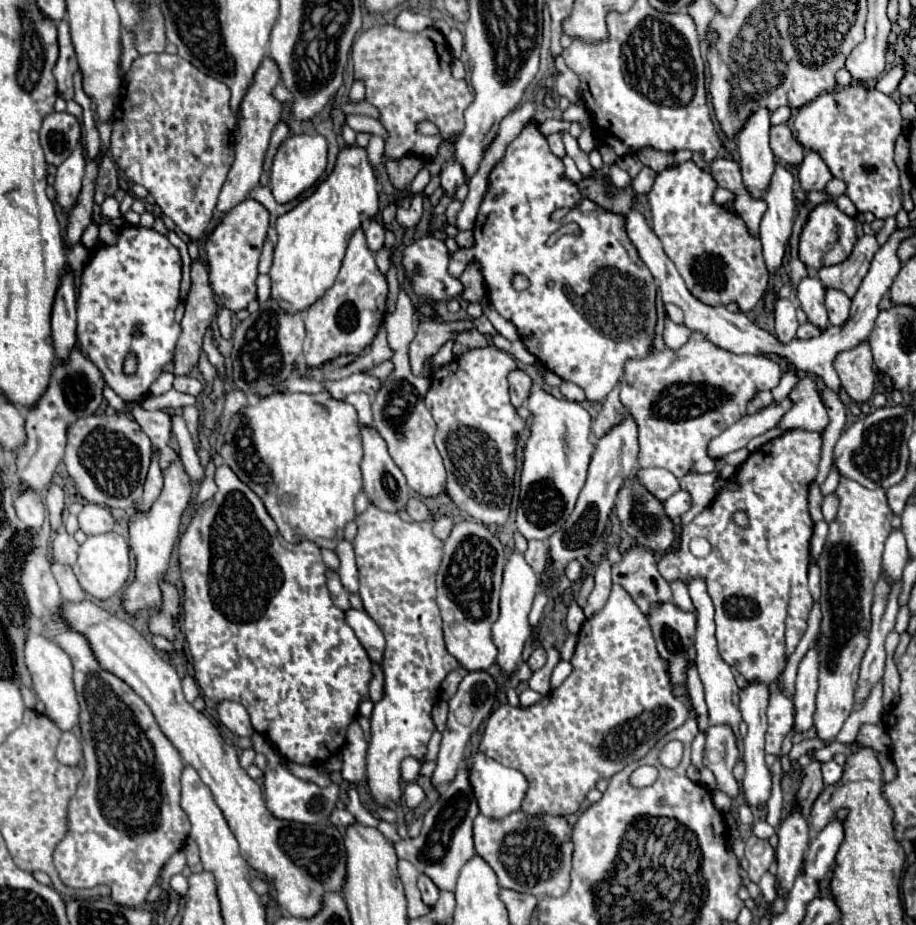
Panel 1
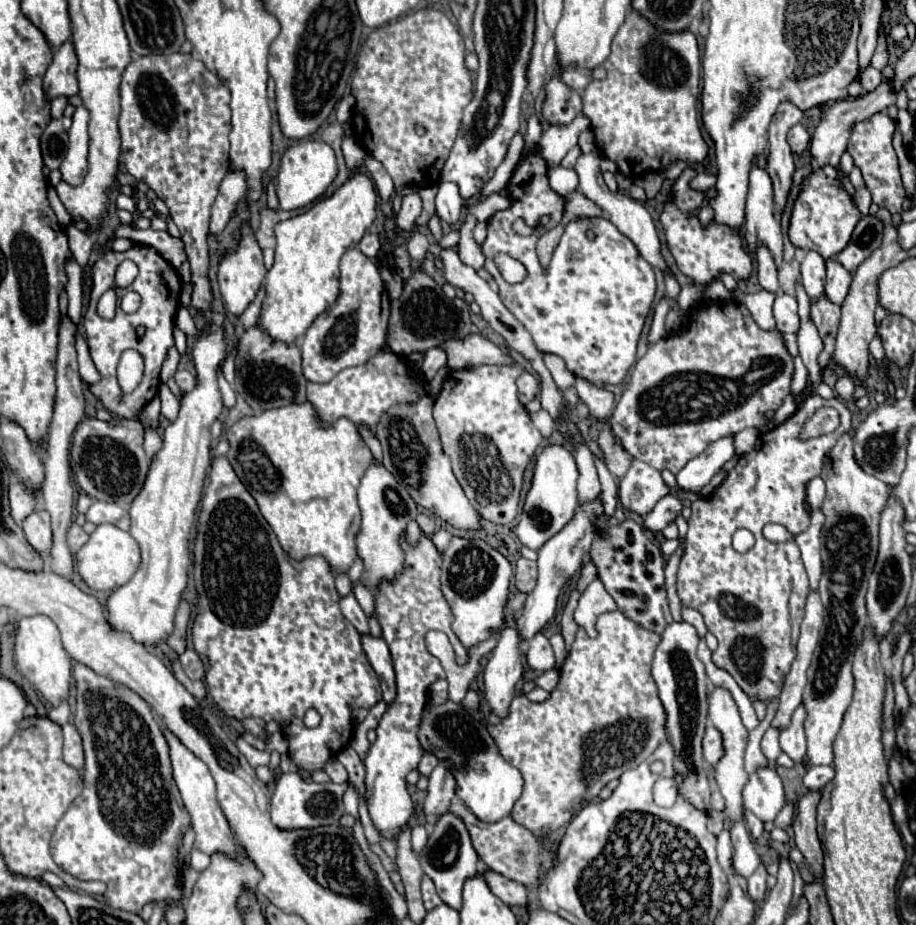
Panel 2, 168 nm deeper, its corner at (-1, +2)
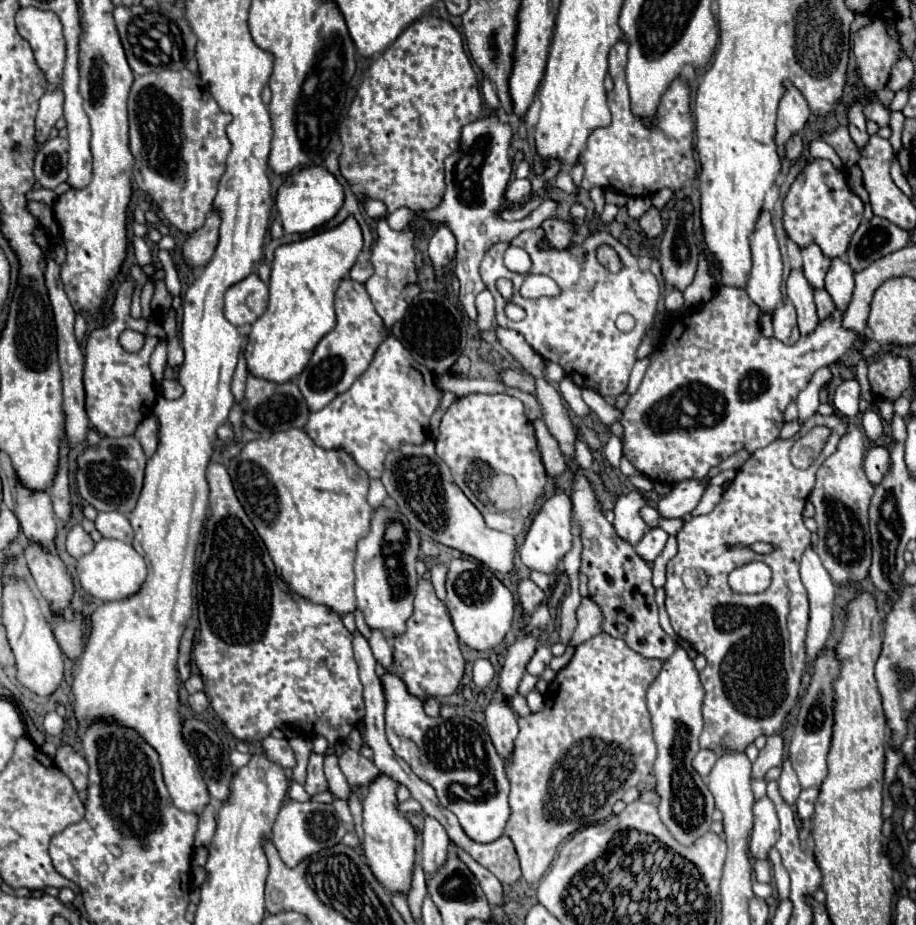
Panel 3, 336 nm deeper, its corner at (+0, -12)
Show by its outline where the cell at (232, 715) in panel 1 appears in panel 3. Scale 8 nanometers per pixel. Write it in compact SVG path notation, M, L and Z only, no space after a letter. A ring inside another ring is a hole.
M266 736L262 740L262 746L264 746L264 752L266 756L280 764L282 768L294 768L296 766L296 758L294 758L294 752L288 744L286 738L274 738L274 736Z

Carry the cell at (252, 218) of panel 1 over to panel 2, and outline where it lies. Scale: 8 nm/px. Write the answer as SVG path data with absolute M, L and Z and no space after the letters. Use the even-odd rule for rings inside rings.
M249 224L241 226L241 240L237 242L237 246L231 252L225 252L219 260L219 270L217 270L217 286L219 286L219 294L223 298L225 310L233 316L239 316L255 298L259 286L265 280L265 266L263 266L263 254L261 248L255 240L253 228Z

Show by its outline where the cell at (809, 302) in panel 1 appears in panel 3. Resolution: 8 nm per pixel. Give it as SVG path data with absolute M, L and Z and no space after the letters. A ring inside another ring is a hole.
M810 244L802 248L804 258L804 274L814 288L824 288L824 276L830 268L830 260L822 254L818 244Z

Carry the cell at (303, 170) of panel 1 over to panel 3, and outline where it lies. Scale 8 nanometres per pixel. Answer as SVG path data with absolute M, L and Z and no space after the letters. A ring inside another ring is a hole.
M310 166L302 168L294 174L290 174L284 184L278 188L276 196L276 208L284 226L284 232L290 234L308 234L326 222L330 222L336 212L344 204L344 190L338 184L338 180L322 166Z

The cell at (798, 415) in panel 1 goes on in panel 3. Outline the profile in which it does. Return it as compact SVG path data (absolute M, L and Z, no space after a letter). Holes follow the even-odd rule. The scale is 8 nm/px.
M800 268L792 270L788 280L786 280L786 294L792 300L796 312L798 312L798 328L802 334L808 334L816 328L818 314L816 314L816 304L812 298L812 286L806 280L804 272Z

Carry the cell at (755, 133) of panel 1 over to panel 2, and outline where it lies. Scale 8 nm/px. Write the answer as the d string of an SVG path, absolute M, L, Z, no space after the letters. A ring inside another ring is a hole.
M753 160L753 168L751 168L751 174L749 174L749 194L747 194L745 218L747 218L747 224L745 224L745 240L749 244L749 250L755 250L757 244L763 242L771 250L771 254L775 258L775 264L779 266L781 264L781 254L783 254L781 224L779 224L777 214L773 210L773 186L771 186L771 178L769 178L767 170L757 164L757 160Z

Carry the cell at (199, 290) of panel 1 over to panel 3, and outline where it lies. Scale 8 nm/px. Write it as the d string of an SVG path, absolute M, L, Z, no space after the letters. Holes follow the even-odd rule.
M160 70L138 76L132 84L128 98L128 116L130 116L130 150L136 158L134 162L134 180L148 192L162 214L178 230L192 232L204 224L206 214L212 210L212 200L216 196L218 180L226 170L226 158L230 152L230 140L226 136L226 126L232 122L232 116L222 112L208 88L202 84L200 76L190 70Z

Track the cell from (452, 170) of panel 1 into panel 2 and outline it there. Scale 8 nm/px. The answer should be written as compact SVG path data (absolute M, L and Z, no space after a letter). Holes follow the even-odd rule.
M441 182L439 192L437 192L437 216L447 222L447 224L457 224L461 218L461 208L463 208L463 198L457 190L455 182Z

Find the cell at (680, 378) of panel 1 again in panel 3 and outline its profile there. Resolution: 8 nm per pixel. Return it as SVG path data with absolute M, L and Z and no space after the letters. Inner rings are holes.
M718 284L714 294L716 296L700 308L688 310L674 320L676 324L670 326L670 330L684 330L684 334L668 338L652 352L646 376L622 414L624 456L628 456L636 470L652 482L678 484L688 478L702 480L710 468L718 466L734 452L744 448L752 454L754 450L774 442L784 426L786 406L808 386L812 374L820 366L836 362L858 340L854 330L846 330L842 326L844 312L834 310L812 334L806 334L796 344L786 346L776 338L762 336L760 310L752 304L746 290Z

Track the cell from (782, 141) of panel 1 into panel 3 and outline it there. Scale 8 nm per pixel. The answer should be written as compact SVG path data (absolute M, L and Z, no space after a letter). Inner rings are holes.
M794 134L788 142L786 142L786 158L790 160L798 160L800 154L804 150L804 144L802 144L802 138L798 134Z

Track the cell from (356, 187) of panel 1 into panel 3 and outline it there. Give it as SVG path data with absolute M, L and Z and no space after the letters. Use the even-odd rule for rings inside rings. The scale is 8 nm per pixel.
M350 216L344 224L338 228L318 232L306 240L284 244L276 250L274 262L272 262L272 276L270 276L270 300L266 312L252 324L252 330L248 334L248 342L244 348L246 366L248 372L256 378L264 378L268 382L284 384L288 380L294 380L300 376L300 372L310 362L310 356L316 348L316 344L336 326L336 314L334 314L334 292L342 278L348 276L350 268L354 266L358 254L362 250L362 230L354 216Z

